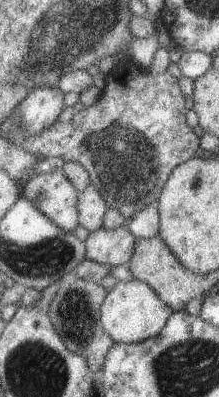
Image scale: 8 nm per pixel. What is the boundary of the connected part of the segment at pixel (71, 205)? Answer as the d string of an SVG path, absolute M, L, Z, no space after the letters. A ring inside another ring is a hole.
M62 170L35 175L22 187L22 197L31 201L54 225L58 225L66 233L74 232L79 224L78 195L76 186Z

